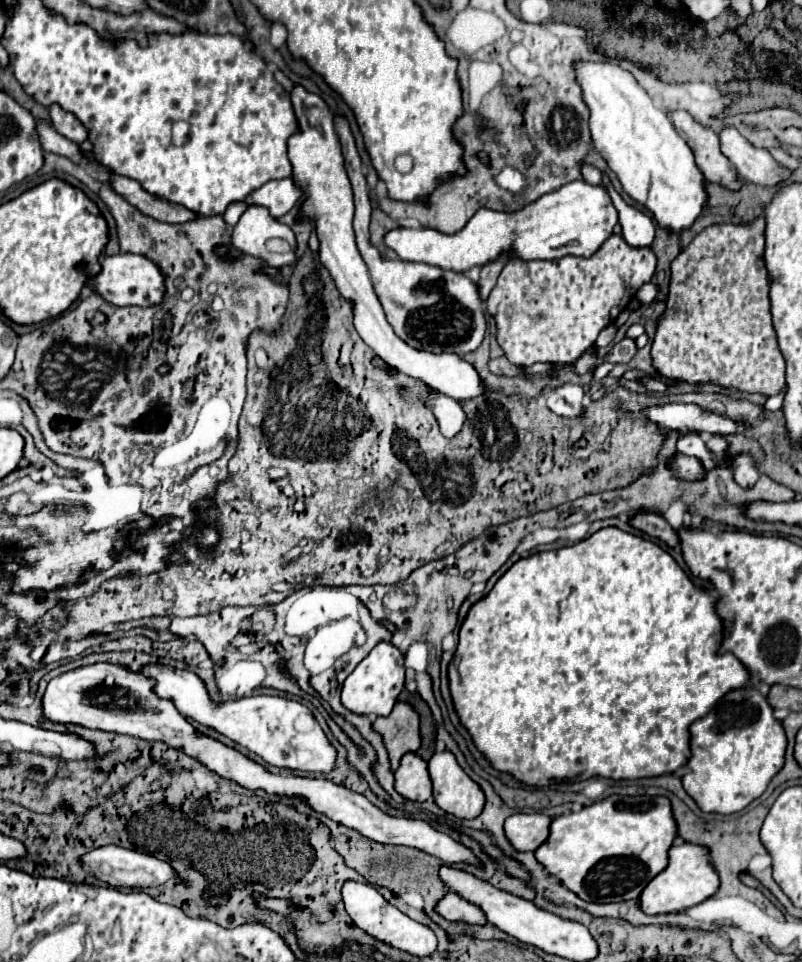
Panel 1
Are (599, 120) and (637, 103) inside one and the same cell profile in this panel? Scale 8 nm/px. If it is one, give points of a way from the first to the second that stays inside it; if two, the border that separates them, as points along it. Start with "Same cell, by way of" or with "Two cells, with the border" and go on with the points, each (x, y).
Same cell, by way of (618, 115)

